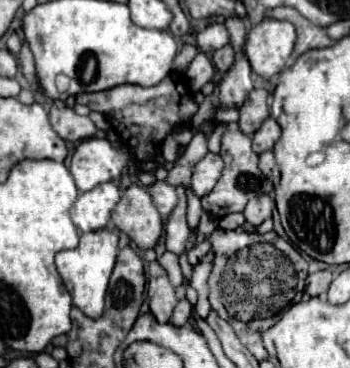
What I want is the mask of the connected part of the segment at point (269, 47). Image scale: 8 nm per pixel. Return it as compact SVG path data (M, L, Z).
M263 19L255 25L245 43L245 53L251 63L251 69L269 79L285 69L285 61L289 59L295 45L295 27L289 21Z

